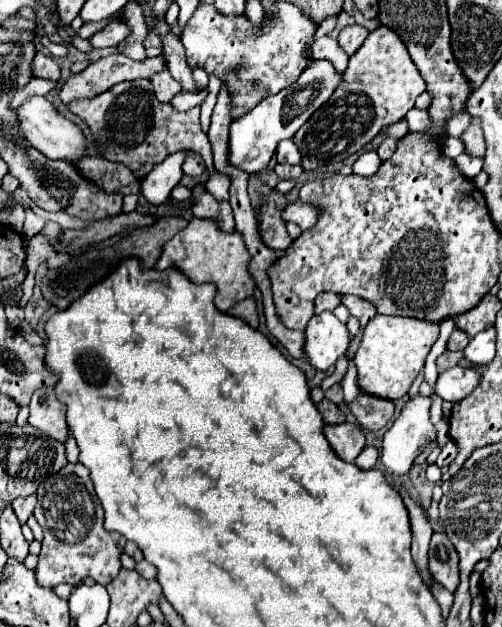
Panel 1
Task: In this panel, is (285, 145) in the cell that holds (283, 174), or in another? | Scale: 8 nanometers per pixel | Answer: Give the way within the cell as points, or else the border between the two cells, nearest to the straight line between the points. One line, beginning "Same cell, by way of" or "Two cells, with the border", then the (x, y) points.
Two cells, with the border (278, 164), (301, 166)

